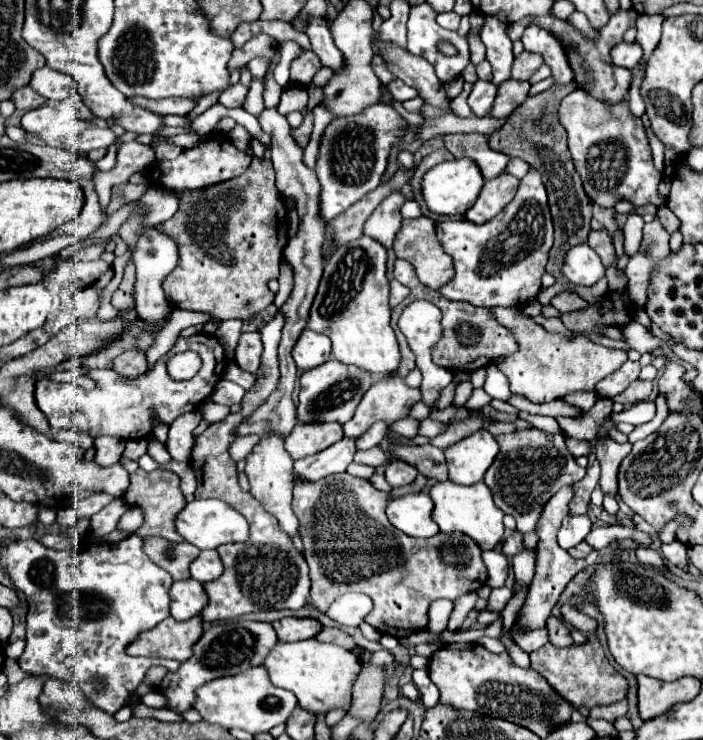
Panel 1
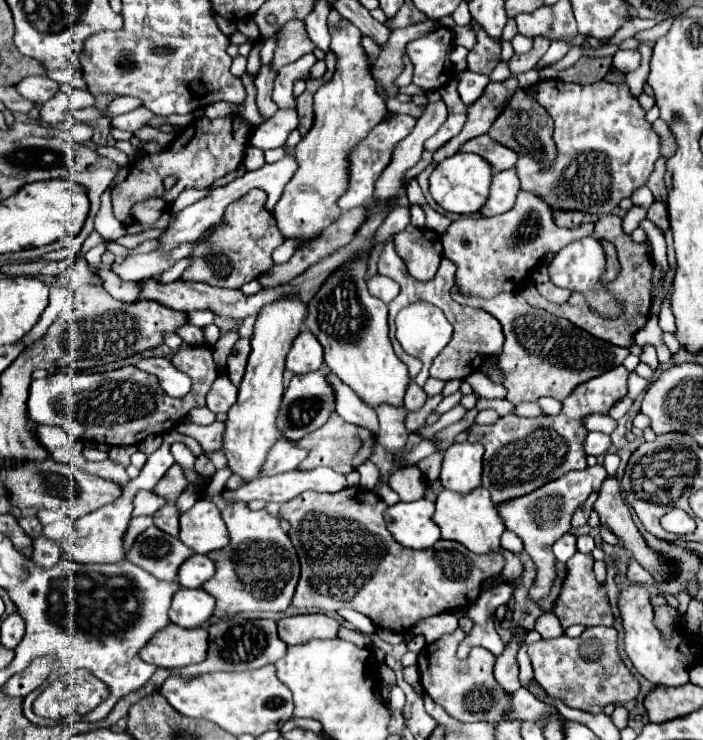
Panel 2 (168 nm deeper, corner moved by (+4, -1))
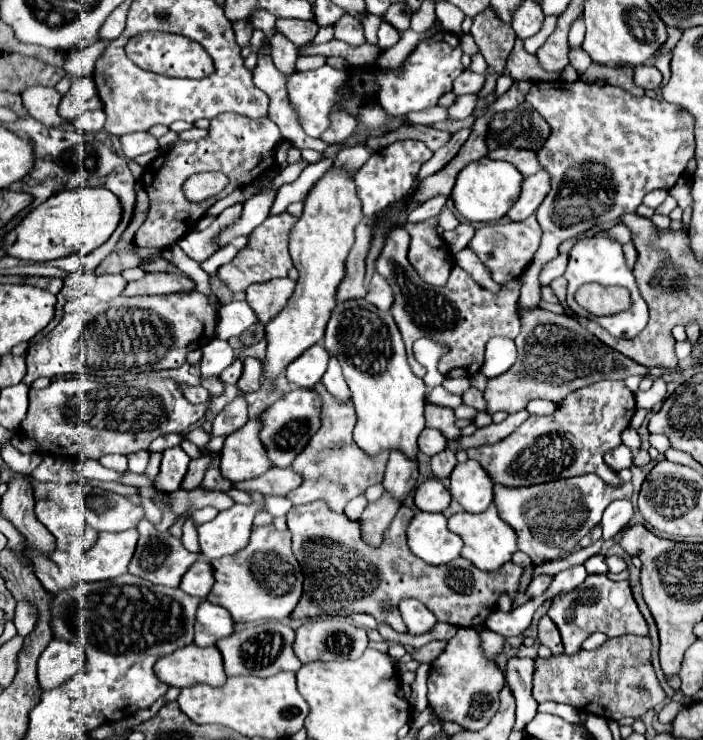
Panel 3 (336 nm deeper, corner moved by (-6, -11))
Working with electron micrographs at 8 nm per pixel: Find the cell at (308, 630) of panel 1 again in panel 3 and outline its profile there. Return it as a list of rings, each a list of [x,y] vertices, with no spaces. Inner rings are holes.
[[[332,617],[332,619],[310,621],[296,631],[296,641],[294,641],[294,653],[302,663],[358,659],[358,657],[362,657],[366,647],[368,647],[366,629],[356,627],[348,617]]]

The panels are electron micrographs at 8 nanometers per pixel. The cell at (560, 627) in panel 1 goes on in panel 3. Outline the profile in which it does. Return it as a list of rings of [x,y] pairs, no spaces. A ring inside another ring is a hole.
[[[544,615],[540,619],[540,623],[538,623],[538,641],[542,645],[546,645],[554,655],[560,655],[564,651],[560,631],[558,631],[558,627],[554,625],[554,621],[548,615]]]

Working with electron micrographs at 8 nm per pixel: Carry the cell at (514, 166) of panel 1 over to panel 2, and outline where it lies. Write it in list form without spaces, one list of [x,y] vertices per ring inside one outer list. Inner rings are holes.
[[[552,79],[538,81],[534,87],[528,89],[528,93],[554,119],[554,139],[558,147],[558,157],[550,171],[540,171],[540,165],[534,159],[520,157],[514,169],[518,173],[522,189],[538,193],[552,205],[552,209],[578,209],[592,215],[608,215],[620,205],[622,199],[630,197],[634,189],[646,185],[654,169],[654,161],[660,157],[660,141],[658,135],[652,131],[652,125],[644,119],[644,109],[640,107],[640,103],[630,97],[626,83],[608,83],[602,79],[592,85],[578,85]]]

